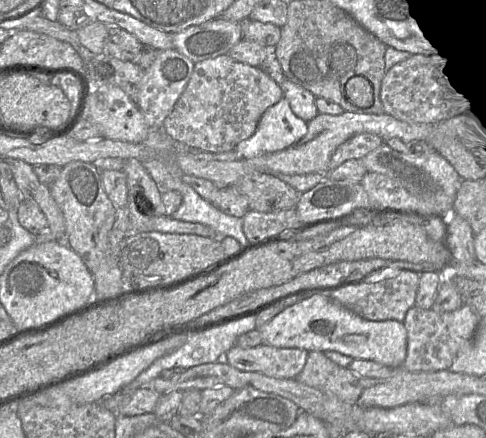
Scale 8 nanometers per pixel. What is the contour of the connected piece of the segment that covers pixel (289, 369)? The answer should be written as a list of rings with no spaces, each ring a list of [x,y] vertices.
[[[266,344],[241,348],[234,345],[222,360],[242,372],[256,372],[275,379],[295,379],[302,372],[308,355],[307,351],[298,348],[276,348]]]

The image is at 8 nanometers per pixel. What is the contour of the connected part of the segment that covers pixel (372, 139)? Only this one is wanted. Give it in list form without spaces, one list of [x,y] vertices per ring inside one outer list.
[[[360,133],[339,145],[331,155],[328,170],[325,175],[351,159],[362,159],[371,151],[377,149],[383,139],[371,133]]]

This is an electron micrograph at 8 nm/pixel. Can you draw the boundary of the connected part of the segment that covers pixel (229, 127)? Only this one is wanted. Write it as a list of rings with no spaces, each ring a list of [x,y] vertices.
[[[220,55],[195,63],[185,90],[162,127],[171,138],[191,148],[229,152],[255,133],[263,113],[282,98],[281,87],[260,67]]]

